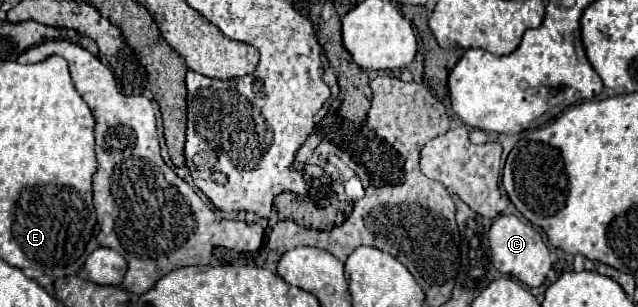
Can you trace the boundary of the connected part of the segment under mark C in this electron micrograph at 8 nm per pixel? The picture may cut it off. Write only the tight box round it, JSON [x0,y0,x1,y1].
[489,215,551,287]

